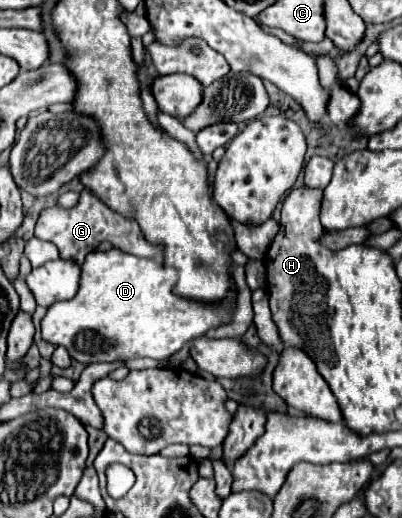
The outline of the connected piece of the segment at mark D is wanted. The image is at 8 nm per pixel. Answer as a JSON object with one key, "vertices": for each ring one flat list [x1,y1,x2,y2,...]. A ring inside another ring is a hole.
{"vertices":[[95,250,85,258,85,264,81,266,77,296,67,302,55,302,53,306,47,308,47,314,41,320,41,336,45,342,51,342,53,346,63,346,69,352,69,356,81,364,115,362,129,358,165,360,177,350,181,350,185,344,189,344,193,338,199,338,207,330,225,324,235,306,233,300,231,304,229,300,225,300,213,306,191,302,187,298,173,294,175,284,177,284,175,270,163,268,163,264,159,262,137,258,121,250,109,250,109,252]]}

